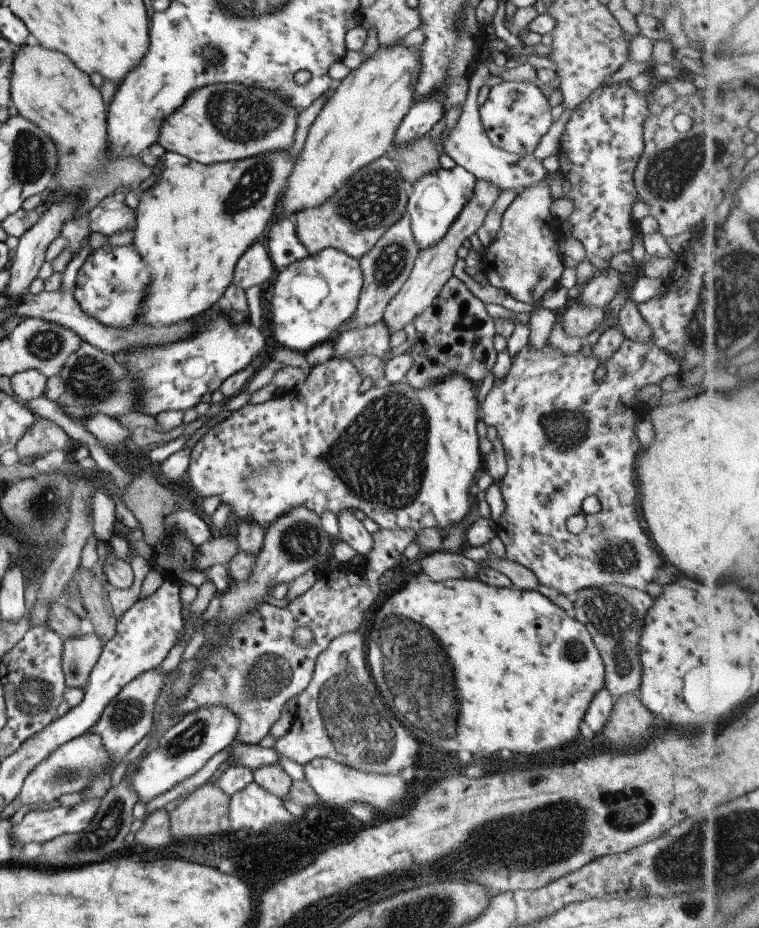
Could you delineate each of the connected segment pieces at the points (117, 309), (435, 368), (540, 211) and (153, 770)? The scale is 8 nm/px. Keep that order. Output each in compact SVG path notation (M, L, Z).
M107 243L106 245L102 245L101 248L99 248L98 250L95 250L94 252L90 253L86 257L86 260L83 262L81 269L78 271L74 289L71 290L71 294L73 296L73 299L79 304L82 313L87 314L92 318L95 318L100 324L103 324L104 326L111 326L116 328L128 327L129 325L132 325L135 321L137 321L138 323L143 322L143 324L140 325L144 325L144 321L140 320L139 304L141 304L141 298L143 298L143 288L147 286L148 279L149 272L147 268L143 266L143 262L141 261L141 258L137 255L137 252L134 250L133 246L126 245L112 247Z
M451 276L441 286L436 299L423 312L415 314L411 320L415 341L402 354L411 358L407 370L407 383L411 388L425 388L427 382L433 384L437 380L449 378L451 374L463 376L473 386L481 385L483 378L489 374L496 355L491 341L495 320L485 312L483 305L462 281Z
M543 179L521 190L503 212L495 237L482 253L482 270L488 282L525 304L537 305L543 293L558 284L563 272L557 244L563 231L549 213L553 201Z
M221 706L187 712L179 722L159 736L157 746L149 754L139 756L131 763L135 764L136 770L133 772L125 770L125 778L129 778L129 784L137 794L137 802L145 805L175 784L193 776L213 754L217 754L219 750L231 744L237 726L239 726L239 718Z

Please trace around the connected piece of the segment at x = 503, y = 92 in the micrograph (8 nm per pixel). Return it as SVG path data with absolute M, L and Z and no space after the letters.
M501 82L492 86L487 100L479 106L478 114L484 134L491 144L508 153L531 155L537 142L551 126L548 100L539 89L540 82Z

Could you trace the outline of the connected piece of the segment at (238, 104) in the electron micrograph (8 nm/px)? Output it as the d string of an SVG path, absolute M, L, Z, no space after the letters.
M218 83L195 90L183 105L173 112L162 124L157 136L159 144L165 152L174 152L185 156L199 164L215 164L215 162L233 162L249 156L259 156L265 152L285 152L293 144L296 120L301 110L291 107L286 99L258 85L240 83Z

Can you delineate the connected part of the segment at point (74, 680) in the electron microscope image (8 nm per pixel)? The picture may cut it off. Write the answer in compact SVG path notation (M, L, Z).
M95 633L73 636L61 642L61 670L69 688L84 688L88 676L102 651L102 642Z

